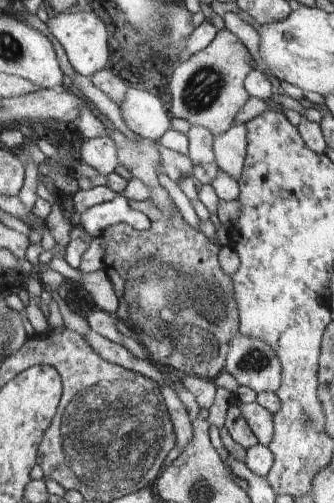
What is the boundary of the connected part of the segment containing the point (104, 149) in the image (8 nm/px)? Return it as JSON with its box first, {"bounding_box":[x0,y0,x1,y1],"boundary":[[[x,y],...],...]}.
{"bounding_box":[78,136,120,176],"boundary":[[[108,136],[84,138],[78,159],[106,176],[113,173],[120,164],[117,145],[113,138]]]}

